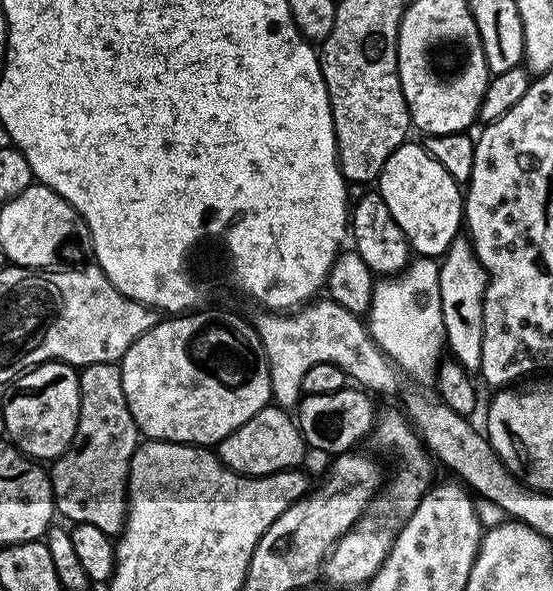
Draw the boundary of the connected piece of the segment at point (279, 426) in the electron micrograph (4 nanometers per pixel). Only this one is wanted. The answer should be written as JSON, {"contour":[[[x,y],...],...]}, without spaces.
{"contour":[[[268,406],[253,414],[249,422],[230,432],[217,445],[219,461],[226,468],[231,468],[243,476],[268,476],[274,472],[290,472],[302,465],[299,463],[308,452],[308,444],[299,430],[296,417],[278,406]]]}

